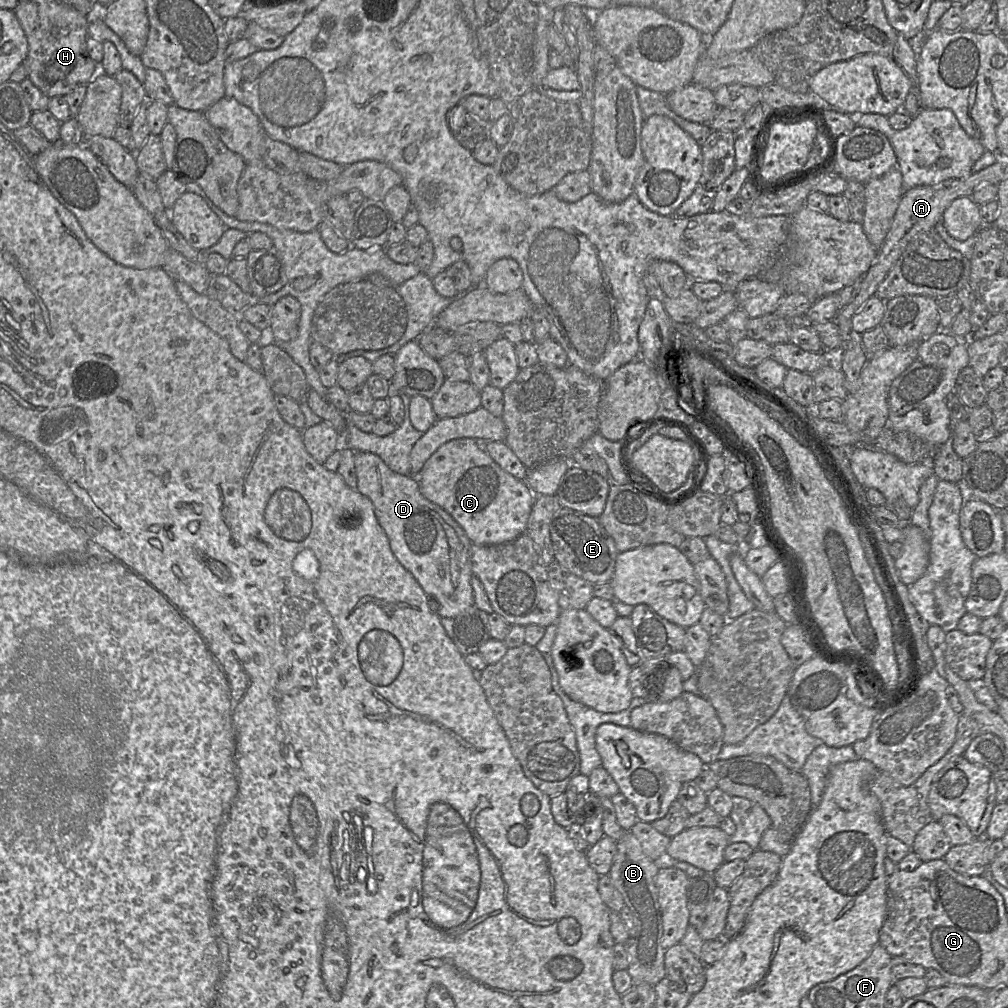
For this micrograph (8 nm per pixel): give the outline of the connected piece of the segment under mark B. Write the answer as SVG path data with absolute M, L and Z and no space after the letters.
M626 831L617 840L616 848L616 854L608 875L614 887L621 894L625 906L629 908L636 919L636 936L630 938L627 945L629 954L627 970L632 977L633 986L642 982L655 986L666 977L664 963L666 949L661 944L663 926L655 884L658 867L653 860L646 856L638 840L630 831Z

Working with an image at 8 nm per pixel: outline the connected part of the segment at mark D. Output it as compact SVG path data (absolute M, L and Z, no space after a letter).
M354 452L356 489L371 500L394 556L430 598L430 609L440 617L453 619L464 613L474 605L474 598L469 559L471 542L462 527L443 508L423 496L416 476L392 471L374 453Z

